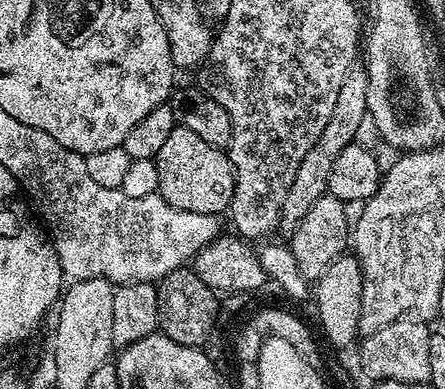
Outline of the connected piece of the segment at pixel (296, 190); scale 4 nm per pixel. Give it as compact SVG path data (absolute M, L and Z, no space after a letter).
M358 62L347 70L347 78L339 86L339 98L335 107L331 109L331 118L327 118L327 126L323 126L323 134L319 134L315 146L307 150L303 162L299 162L299 170L295 170L295 178L291 181L291 190L287 190L287 198L283 198L281 207L280 231L291 234L299 226L303 214L319 202L321 196L329 191L329 179L331 178L331 166L335 166L335 158L339 158L340 152L347 150L347 146L358 139L361 127L367 124L367 70L364 63Z

